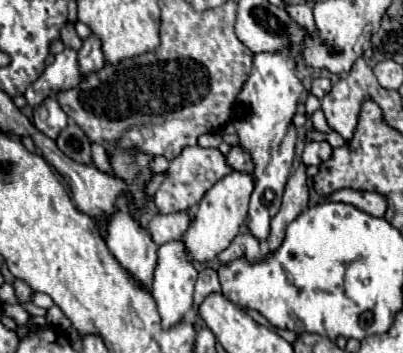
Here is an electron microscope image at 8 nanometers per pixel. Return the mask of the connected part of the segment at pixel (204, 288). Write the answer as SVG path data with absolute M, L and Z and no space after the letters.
M205 268L205 270L199 274L197 284L195 284L195 304L193 304L193 308L195 308L195 322L193 322L193 326L199 328L199 326L203 324L203 320L201 320L201 316L199 316L199 304L201 304L209 294L213 294L213 292L221 292L219 276L217 276L215 270Z

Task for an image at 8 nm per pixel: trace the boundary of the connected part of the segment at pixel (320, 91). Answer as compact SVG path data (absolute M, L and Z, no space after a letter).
M315 78L311 84L311 94L321 100L327 92L331 92L331 82L327 78Z

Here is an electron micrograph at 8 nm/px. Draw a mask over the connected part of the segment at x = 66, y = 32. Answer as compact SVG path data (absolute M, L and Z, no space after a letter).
M67 24L67 26L61 30L61 42L63 42L65 46L69 46L69 48L75 48L75 50L79 50L81 44L83 44L83 40L77 36L73 24Z

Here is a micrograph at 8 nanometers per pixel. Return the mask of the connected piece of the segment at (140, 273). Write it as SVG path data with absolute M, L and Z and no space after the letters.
M115 212L105 226L107 248L115 260L137 280L143 288L151 286L155 264L157 264L157 244L151 240L149 232L141 228L131 214Z

